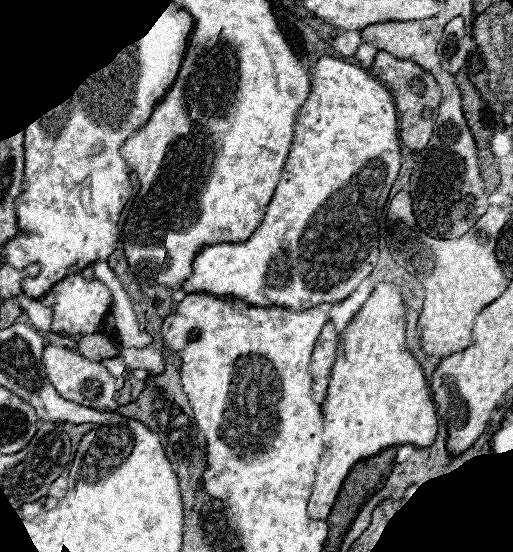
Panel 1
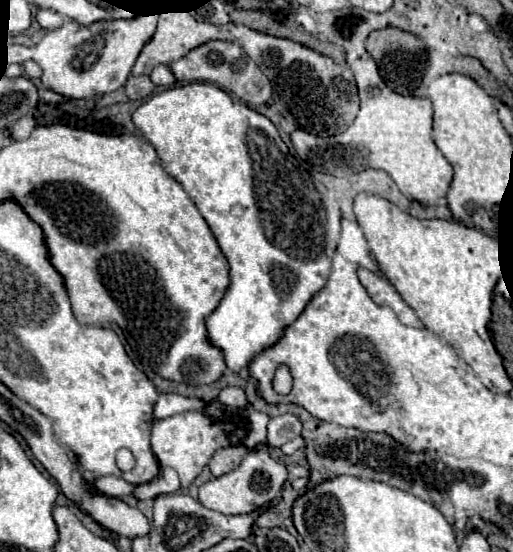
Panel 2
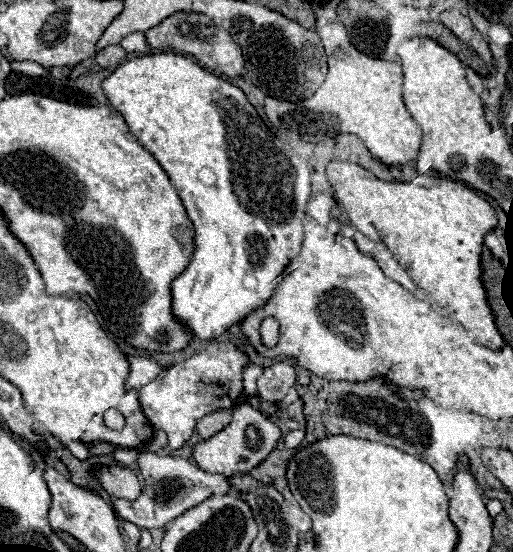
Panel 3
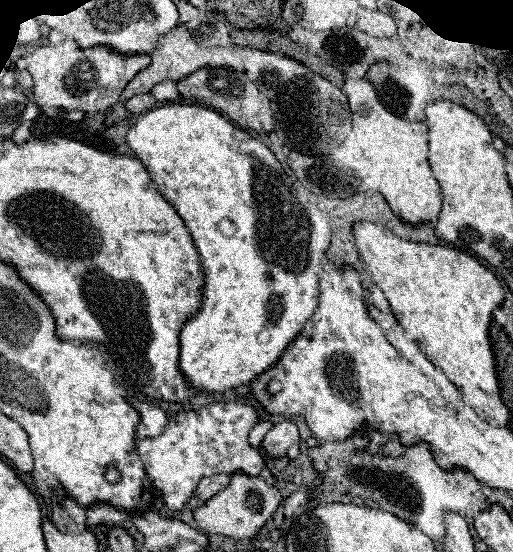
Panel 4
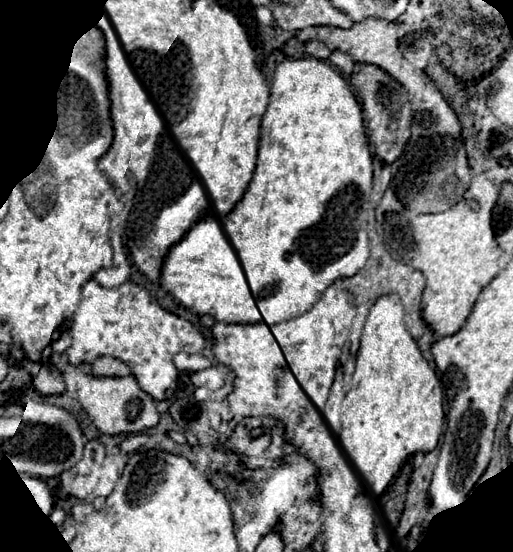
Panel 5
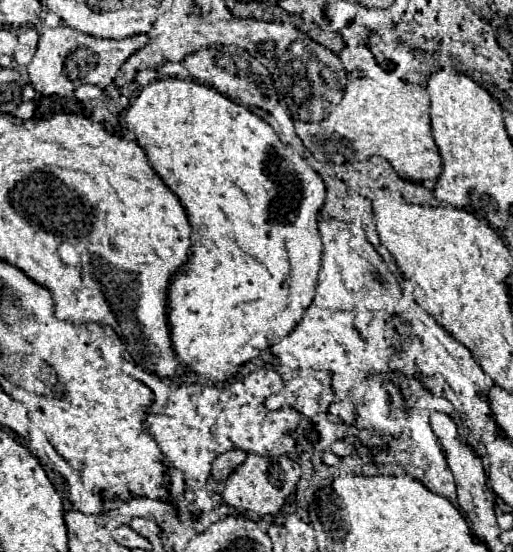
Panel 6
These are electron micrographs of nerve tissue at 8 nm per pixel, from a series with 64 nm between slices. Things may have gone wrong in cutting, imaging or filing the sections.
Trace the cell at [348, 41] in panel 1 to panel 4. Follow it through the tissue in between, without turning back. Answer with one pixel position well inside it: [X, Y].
[138, 105]

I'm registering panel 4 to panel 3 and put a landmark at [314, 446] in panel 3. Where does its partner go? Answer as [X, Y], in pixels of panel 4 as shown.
[310, 509]

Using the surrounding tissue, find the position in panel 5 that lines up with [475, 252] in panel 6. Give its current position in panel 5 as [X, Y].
[415, 417]

